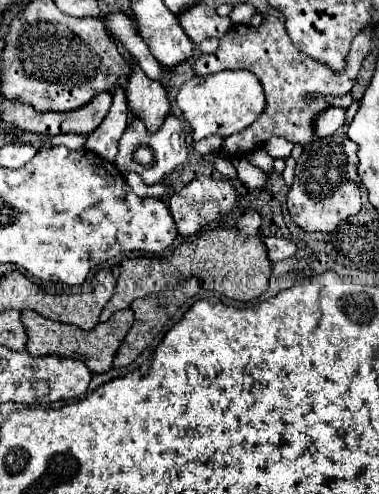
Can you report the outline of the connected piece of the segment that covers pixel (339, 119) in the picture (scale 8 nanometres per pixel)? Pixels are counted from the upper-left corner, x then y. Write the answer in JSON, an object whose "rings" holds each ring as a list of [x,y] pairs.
{"rings":[[[328,108],[316,118],[316,136],[324,138],[334,132],[344,130],[346,126],[346,108]]]}

